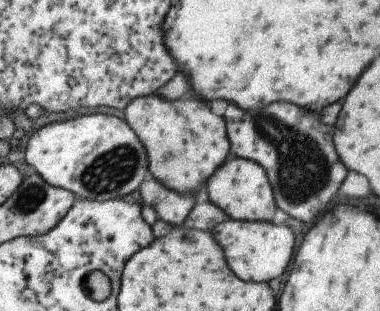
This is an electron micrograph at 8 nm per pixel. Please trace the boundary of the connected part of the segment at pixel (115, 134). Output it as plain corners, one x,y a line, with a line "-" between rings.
102,113
82,114
61,122
52,122
29,137
25,148
25,161
36,174
54,187
69,190
75,197
103,201
123,198
138,189
148,175
148,160
138,136
130,130
127,122

